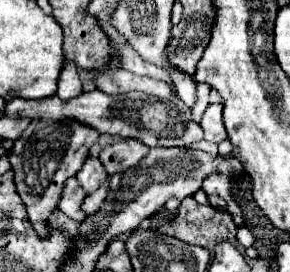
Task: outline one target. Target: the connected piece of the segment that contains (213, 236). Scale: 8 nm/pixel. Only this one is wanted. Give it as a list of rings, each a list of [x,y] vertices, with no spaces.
[[[185,198],[177,210],[177,216],[169,224],[161,226],[159,234],[175,236],[187,244],[203,246],[207,250],[231,240],[239,252],[245,252],[245,248],[235,238],[237,224],[229,212],[217,210],[213,206],[201,206],[193,198]]]

